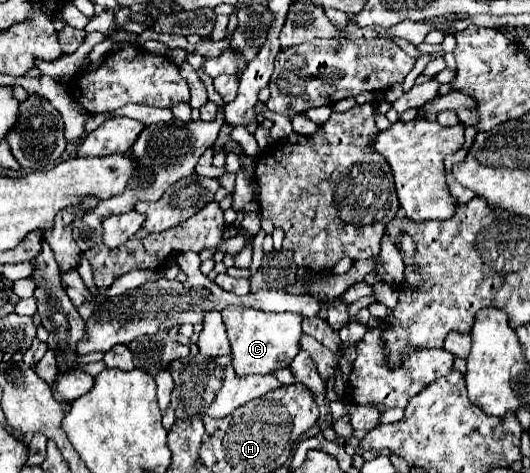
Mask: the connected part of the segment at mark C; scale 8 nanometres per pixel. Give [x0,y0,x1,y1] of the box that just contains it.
[220,305,302,375]

